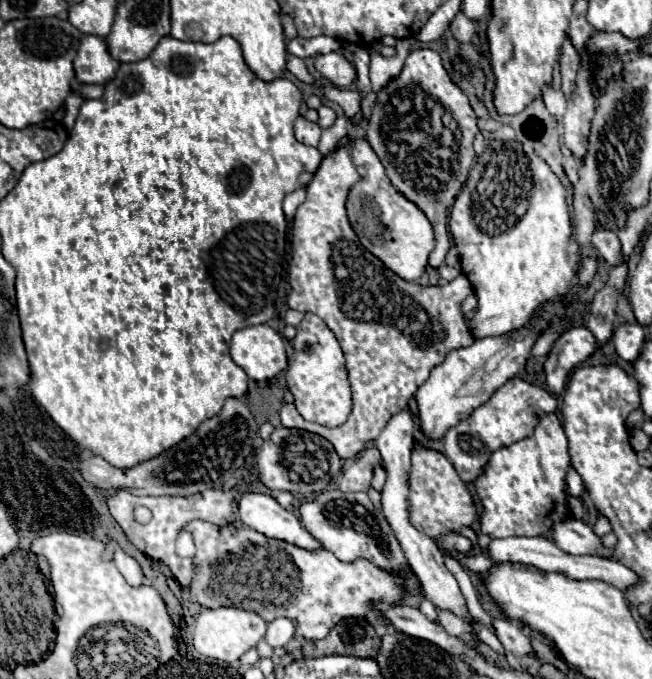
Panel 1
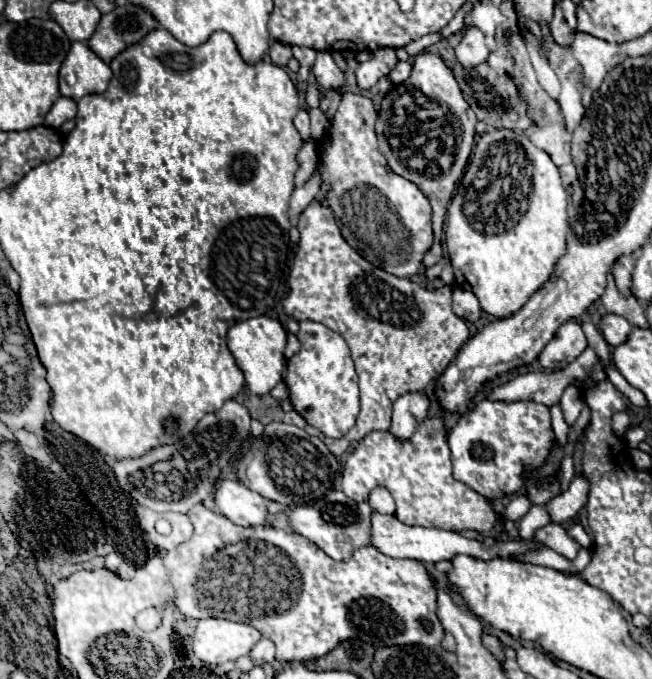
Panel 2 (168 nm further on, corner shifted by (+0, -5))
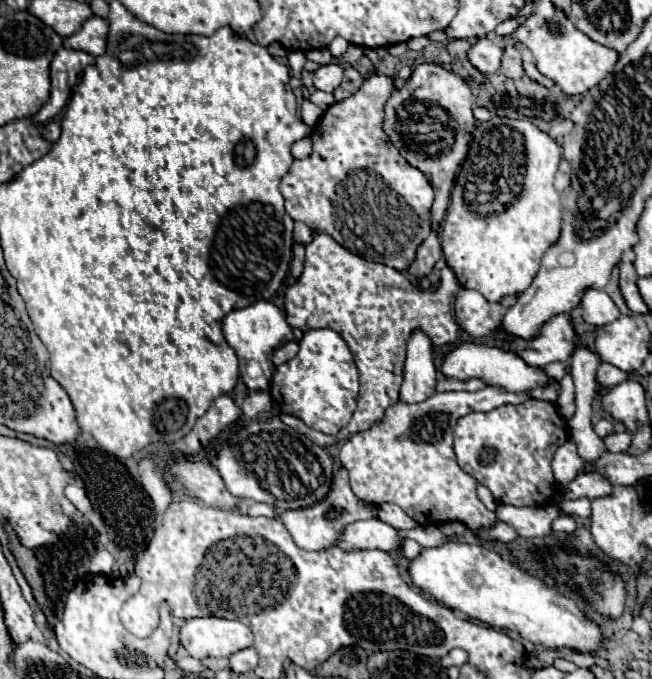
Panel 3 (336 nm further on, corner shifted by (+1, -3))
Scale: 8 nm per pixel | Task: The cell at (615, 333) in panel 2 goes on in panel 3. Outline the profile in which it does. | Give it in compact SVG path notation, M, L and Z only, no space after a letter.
M587 290L581 308L583 320L593 326L607 326L621 316L613 300L603 290Z

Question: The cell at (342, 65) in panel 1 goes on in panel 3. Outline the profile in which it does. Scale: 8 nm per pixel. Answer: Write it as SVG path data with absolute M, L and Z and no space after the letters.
M325 64L325 66L319 66L317 72L313 74L313 84L317 90L323 90L323 92L333 92L343 80L343 68L341 66L335 66L335 64Z

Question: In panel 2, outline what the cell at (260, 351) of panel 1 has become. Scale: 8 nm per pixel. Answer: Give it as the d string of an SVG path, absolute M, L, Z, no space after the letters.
M256 316L256 318L248 318L230 326L226 334L228 348L234 354L240 370L244 372L246 386L252 394L256 396L268 394L282 380L284 366L286 366L286 358L284 358L286 338L288 334L284 326L276 318L270 318L270 316Z

